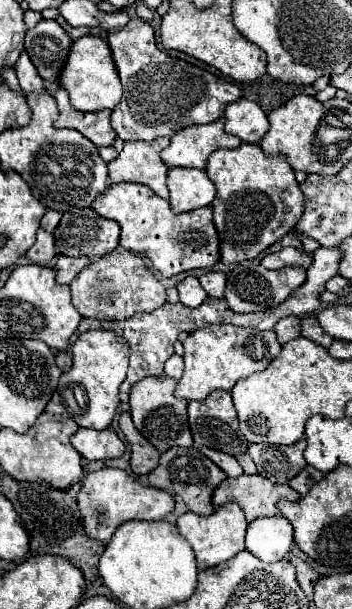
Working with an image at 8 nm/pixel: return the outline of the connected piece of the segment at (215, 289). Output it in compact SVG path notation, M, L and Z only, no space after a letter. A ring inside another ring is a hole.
M207 272L199 278L199 282L209 296L223 298L223 290L225 290L225 274L223 272Z

